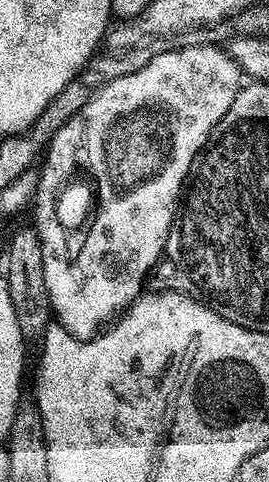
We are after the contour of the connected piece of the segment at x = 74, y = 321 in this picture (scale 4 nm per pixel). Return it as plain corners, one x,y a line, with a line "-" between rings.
214,44
192,45
160,54
142,70
109,81
82,108
80,124
84,128
84,138
80,160
90,171
93,208
98,212
98,220
90,224
82,252
70,260
74,268
62,272
66,280
50,280
48,298
52,316
68,334
77,340
94,339
143,295
142,283
161,258
170,227
173,224
175,227
176,209
194,159
208,142
208,134
212,134
216,122
228,114
243,83
244,73
229,51
222,49
221,52

